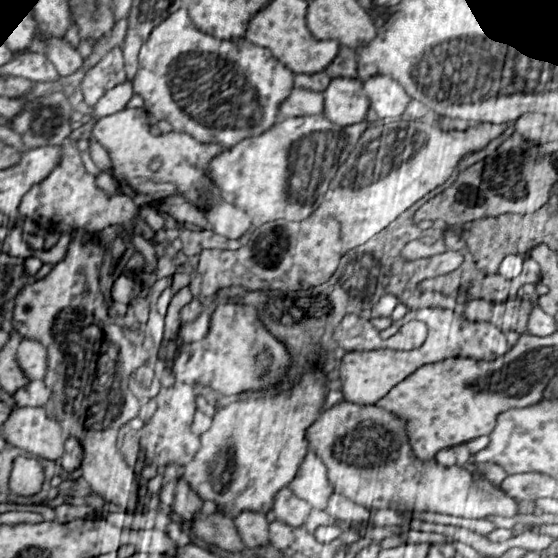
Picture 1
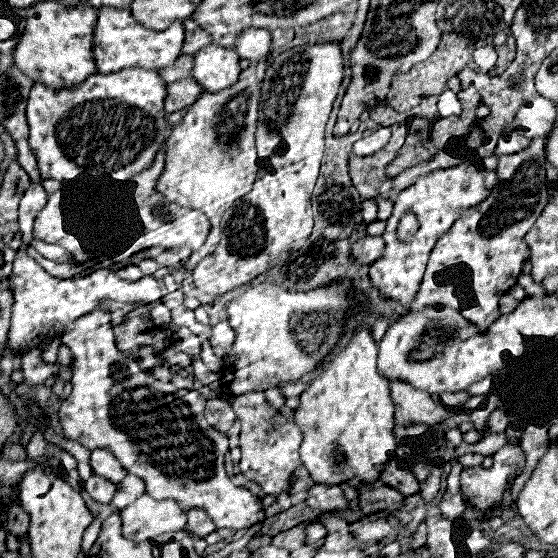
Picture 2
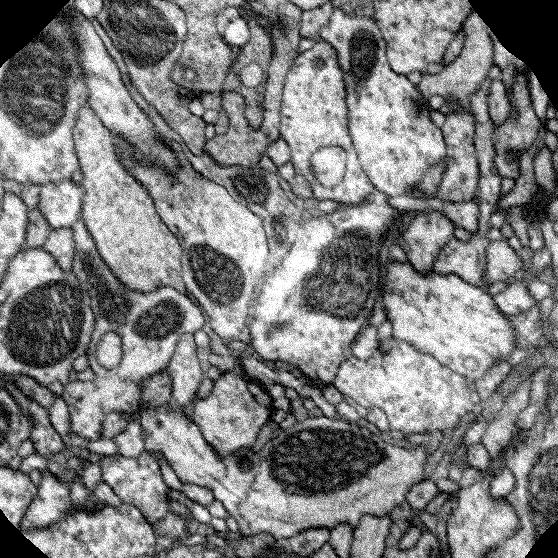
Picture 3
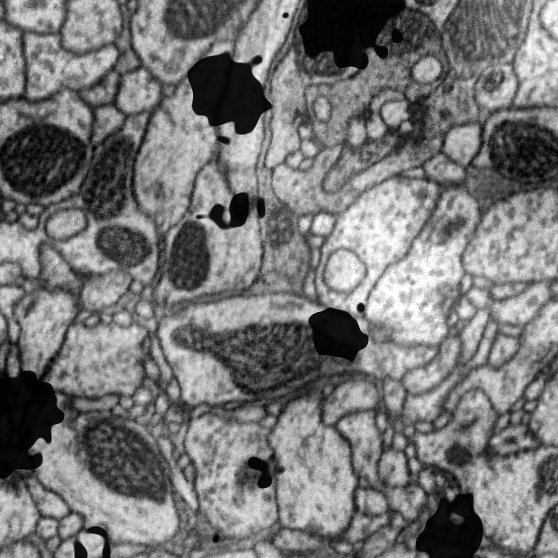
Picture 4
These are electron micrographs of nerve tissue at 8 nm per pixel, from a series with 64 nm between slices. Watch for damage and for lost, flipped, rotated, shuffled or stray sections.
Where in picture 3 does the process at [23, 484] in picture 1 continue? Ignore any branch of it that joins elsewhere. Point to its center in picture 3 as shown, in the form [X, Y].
[412, 535]

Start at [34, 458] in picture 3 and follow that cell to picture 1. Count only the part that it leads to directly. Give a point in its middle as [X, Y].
[61, 55]

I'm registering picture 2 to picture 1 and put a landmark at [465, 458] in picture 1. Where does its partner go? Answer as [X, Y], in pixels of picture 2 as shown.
[524, 291]

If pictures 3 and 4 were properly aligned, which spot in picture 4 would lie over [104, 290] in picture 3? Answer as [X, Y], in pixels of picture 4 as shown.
[107, 182]

